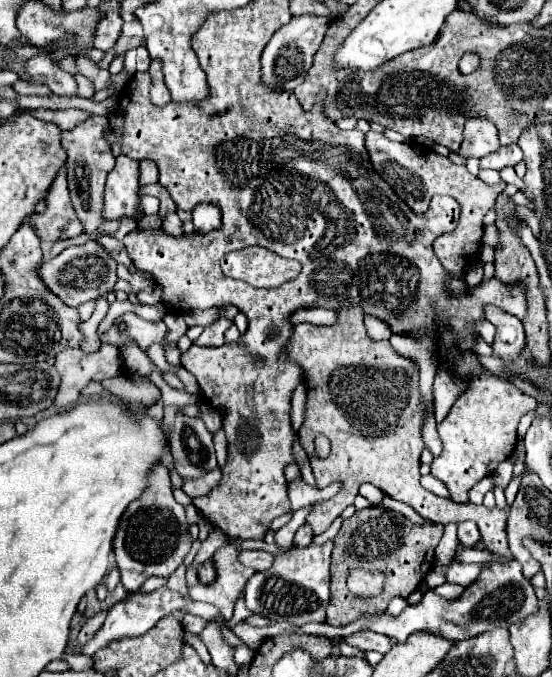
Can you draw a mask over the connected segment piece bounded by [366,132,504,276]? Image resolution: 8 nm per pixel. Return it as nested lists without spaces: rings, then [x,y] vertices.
[[[382,132],[366,134],[366,150],[374,170],[414,212],[426,212],[432,196],[436,194],[452,196],[460,204],[462,212],[456,229],[442,234],[433,242],[434,252],[440,256],[448,272],[458,276],[464,264],[478,260],[478,248],[484,229],[483,217],[494,206],[494,198],[500,194],[500,190],[504,190],[504,182],[498,186],[488,186],[480,178],[472,176],[464,166],[452,164],[448,158],[438,156],[434,150],[408,142],[390,142]]]

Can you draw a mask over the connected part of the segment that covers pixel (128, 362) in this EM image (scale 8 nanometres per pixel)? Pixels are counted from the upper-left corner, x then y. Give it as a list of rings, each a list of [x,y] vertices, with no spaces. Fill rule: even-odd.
[[[132,342],[132,344],[128,344],[128,346],[122,346],[120,354],[122,354],[122,362],[124,362],[124,366],[126,366],[128,372],[138,374],[138,376],[148,376],[148,374],[150,374],[152,362],[150,362],[150,358],[146,356],[146,352],[140,350],[140,346],[136,346],[136,344]]]

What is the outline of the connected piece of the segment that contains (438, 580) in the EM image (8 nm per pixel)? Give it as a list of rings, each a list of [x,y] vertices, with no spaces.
[[[437,566],[430,570],[426,575],[424,581],[428,587],[434,589],[446,582],[446,571],[448,566]]]

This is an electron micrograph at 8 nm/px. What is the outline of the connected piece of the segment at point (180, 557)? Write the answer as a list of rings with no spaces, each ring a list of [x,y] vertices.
[[[158,466],[150,474],[148,492],[130,504],[116,532],[114,554],[126,590],[138,590],[138,586],[142,586],[150,576],[168,578],[184,562],[186,554],[192,548],[192,536],[188,528],[190,526],[186,522],[184,506],[180,506],[172,496],[170,472],[166,466]]]

